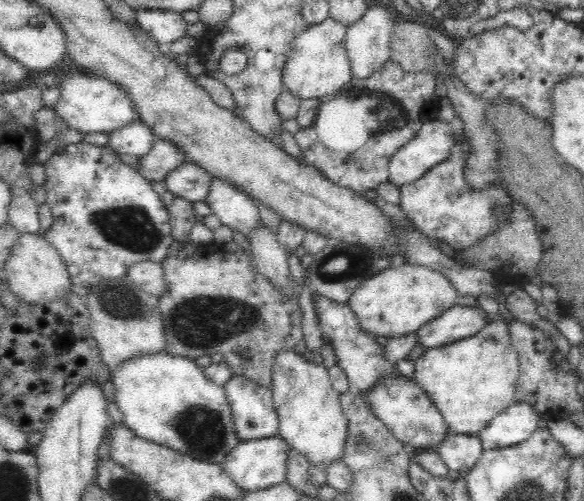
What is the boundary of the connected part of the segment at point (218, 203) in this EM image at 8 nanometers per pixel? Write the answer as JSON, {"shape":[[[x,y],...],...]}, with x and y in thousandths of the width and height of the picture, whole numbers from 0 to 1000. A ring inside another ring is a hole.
{"shape":[[[365,355],[358,391],[351,399],[378,447],[413,463],[428,485],[430,467],[447,451],[440,405],[426,385],[382,357]]]}

